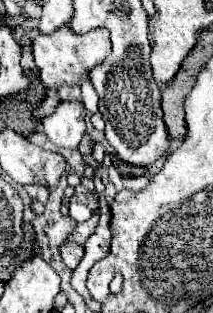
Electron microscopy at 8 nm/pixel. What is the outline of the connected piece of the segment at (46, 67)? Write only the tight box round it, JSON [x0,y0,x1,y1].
[32,24,111,120]

